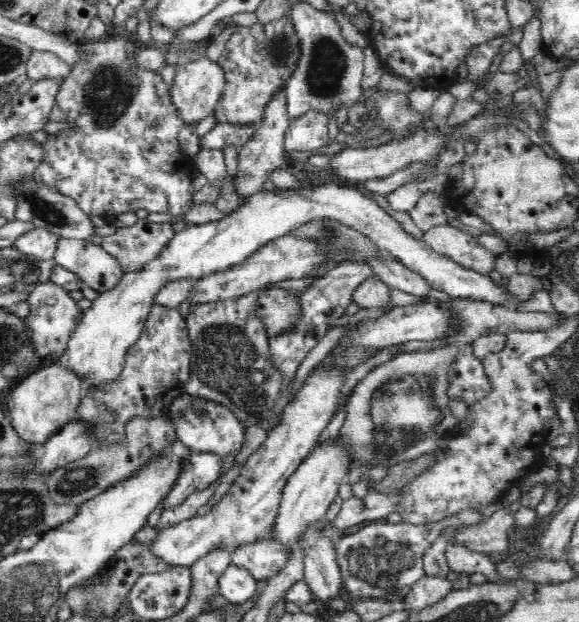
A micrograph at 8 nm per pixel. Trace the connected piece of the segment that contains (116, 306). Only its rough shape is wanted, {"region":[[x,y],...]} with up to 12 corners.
{"region":[[333,175],[263,189],[175,233],[98,295],[57,362],[96,389],[122,373],[156,294],[337,220],[451,297],[515,310],[491,277]]}

